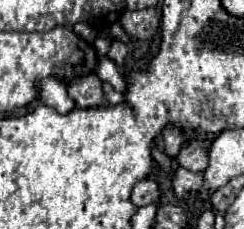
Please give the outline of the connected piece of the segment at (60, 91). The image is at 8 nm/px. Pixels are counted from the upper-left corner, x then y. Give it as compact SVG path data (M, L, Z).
M43 79L39 85L39 91L41 91L41 101L49 107L55 107L61 115L67 115L69 111L77 109L75 101L67 95L67 87L61 81Z

